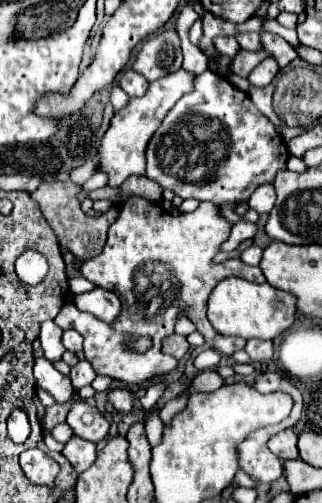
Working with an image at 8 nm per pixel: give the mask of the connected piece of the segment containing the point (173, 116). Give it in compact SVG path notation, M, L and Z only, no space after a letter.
M205 71L193 79L193 91L183 95L175 107L165 115L161 127L151 137L145 157L147 169L145 177L159 183L163 189L171 189L175 195L187 199L195 197L199 201L211 201L217 205L233 205L239 201L249 201L251 193L263 185L273 183L275 173L285 169L289 151L285 141L273 129L273 123L255 111L249 95L233 87L227 77L221 77L213 71Z

